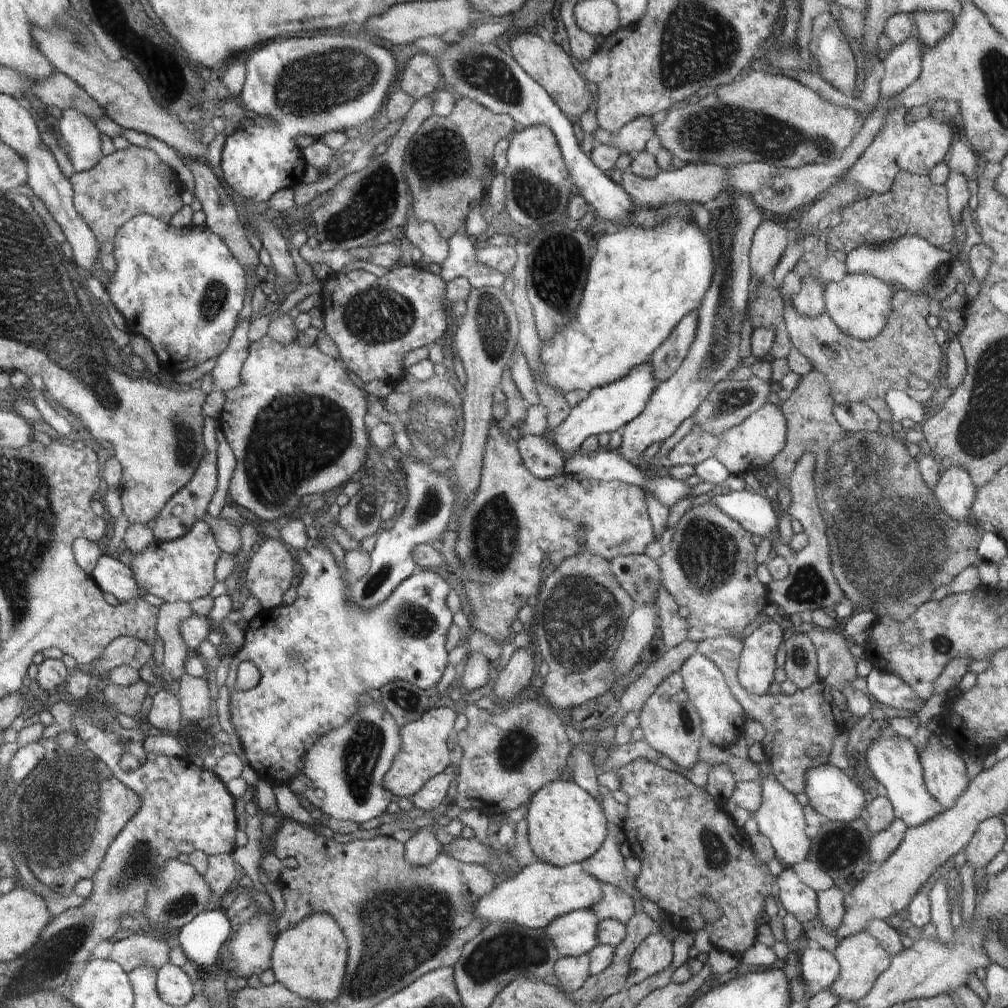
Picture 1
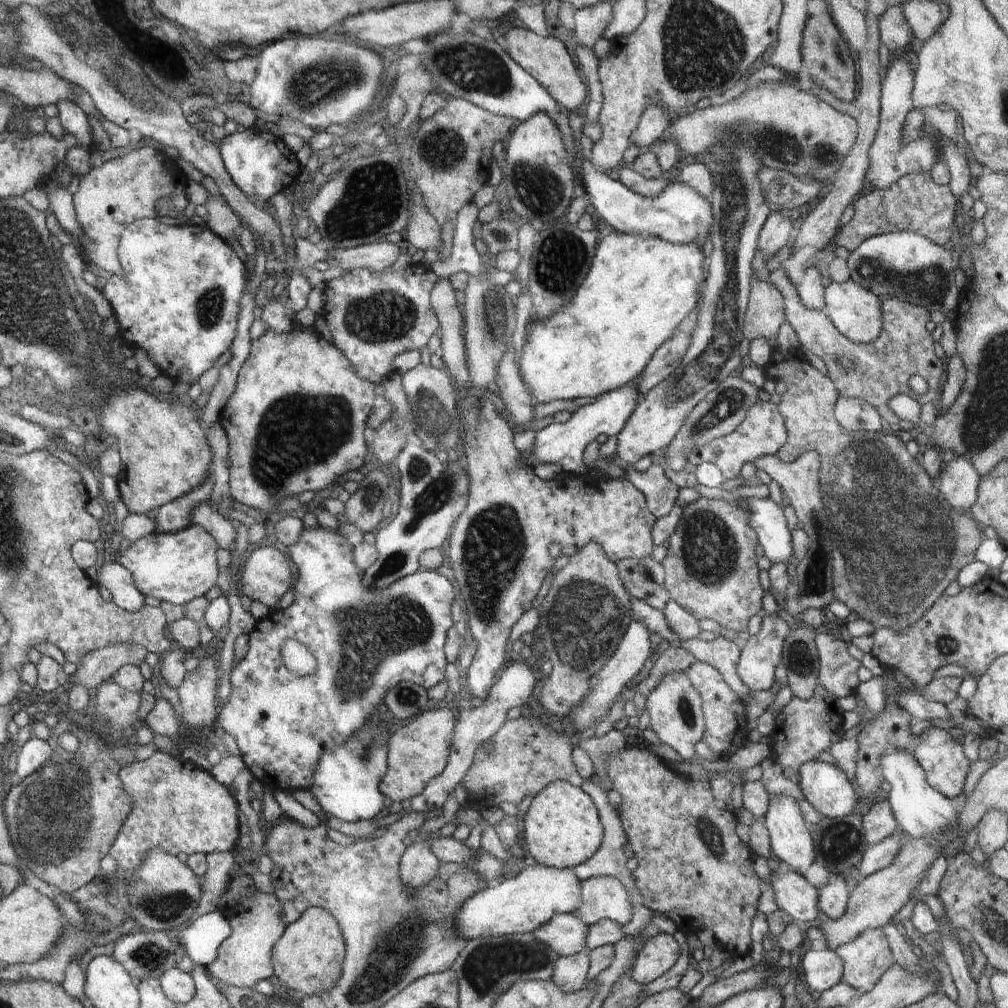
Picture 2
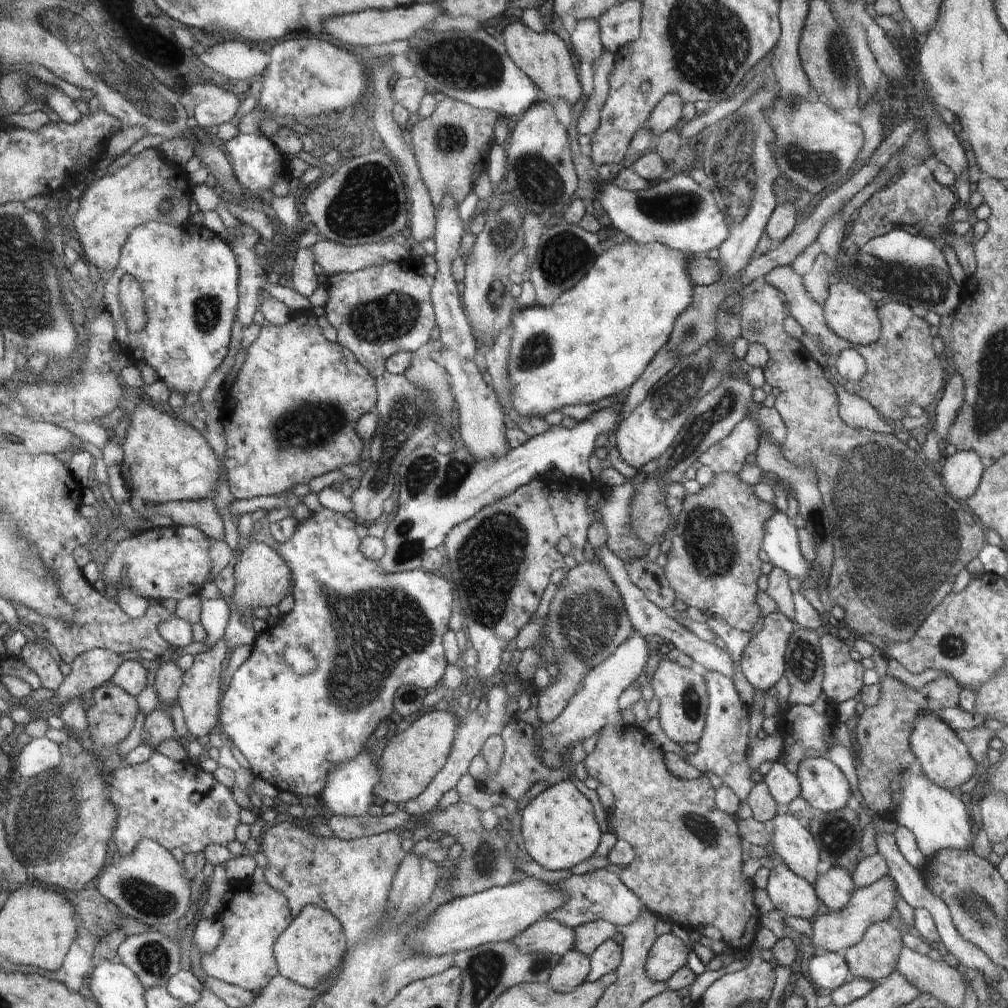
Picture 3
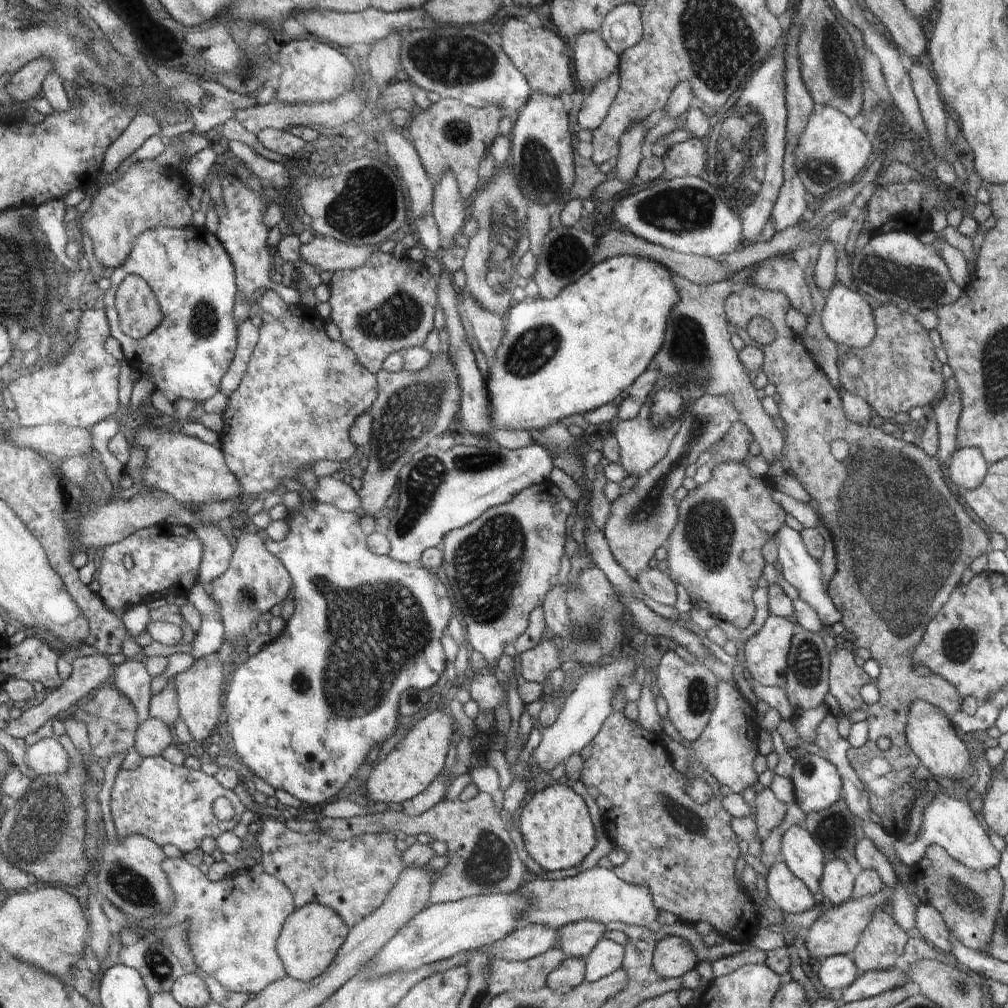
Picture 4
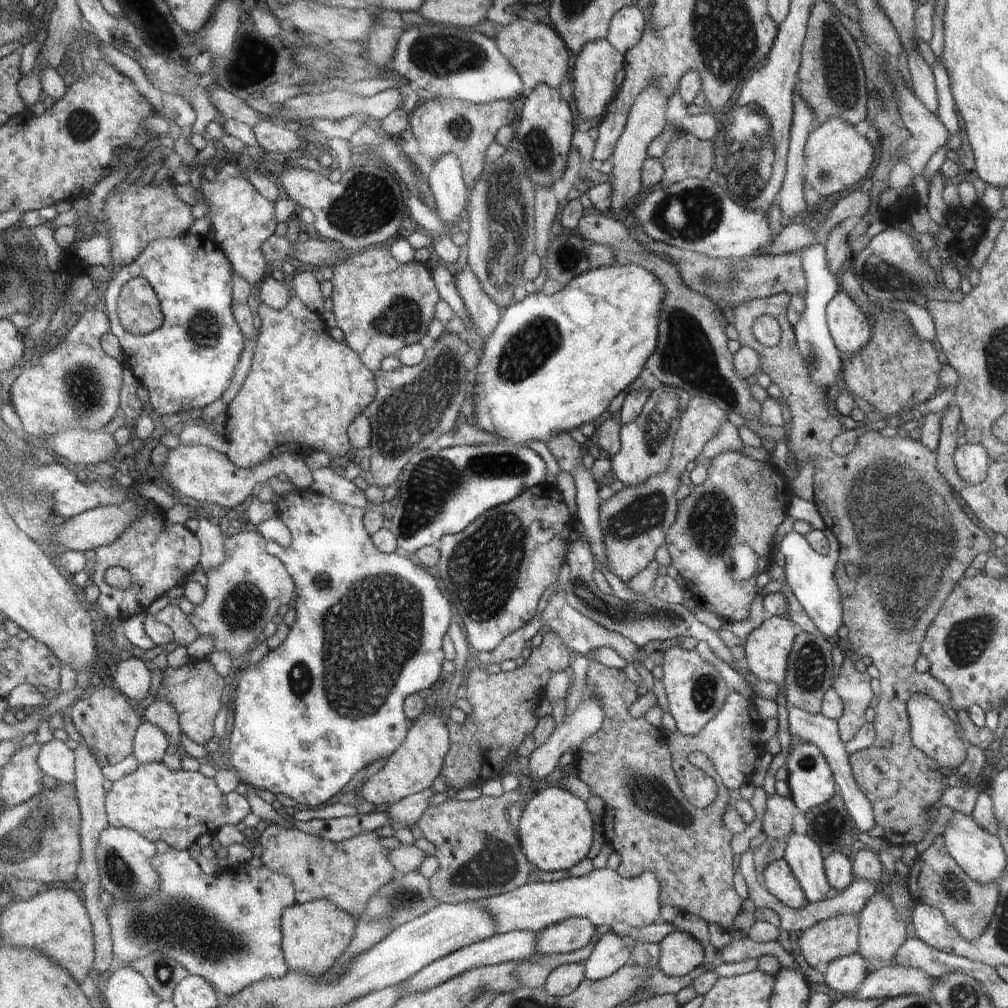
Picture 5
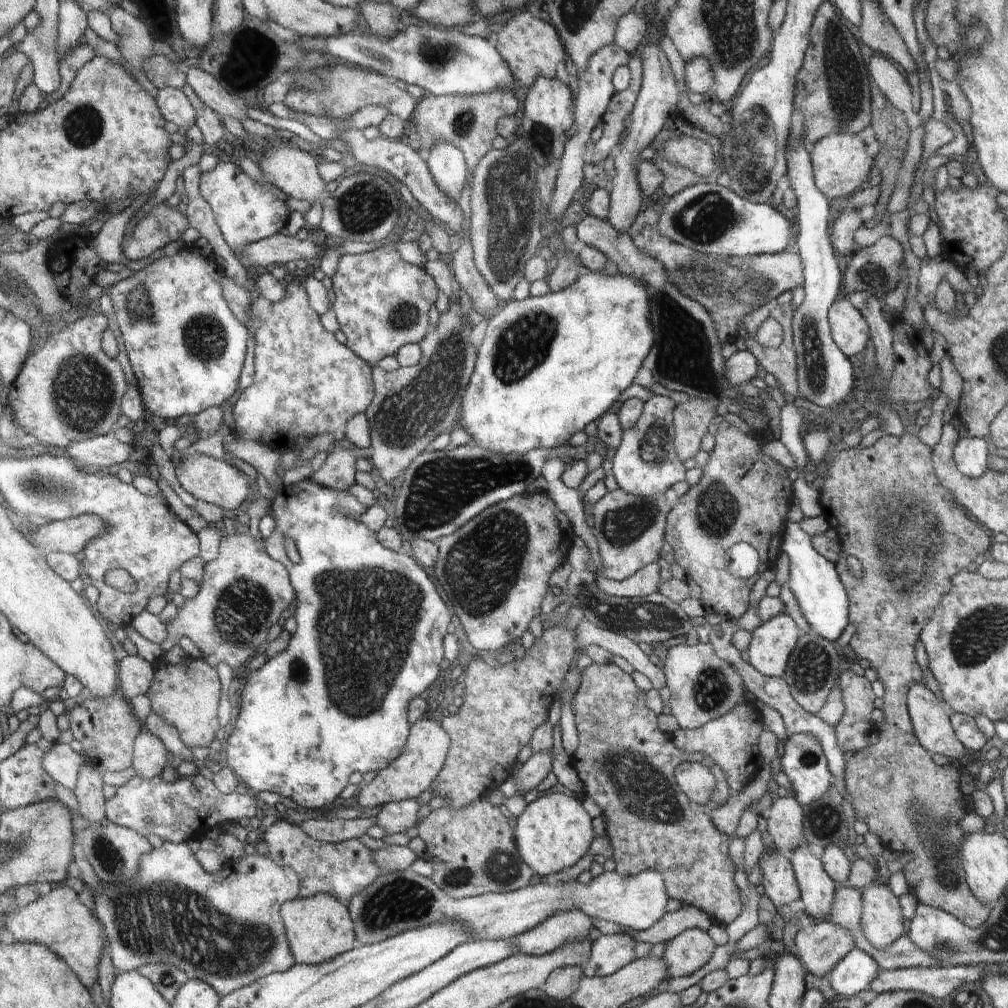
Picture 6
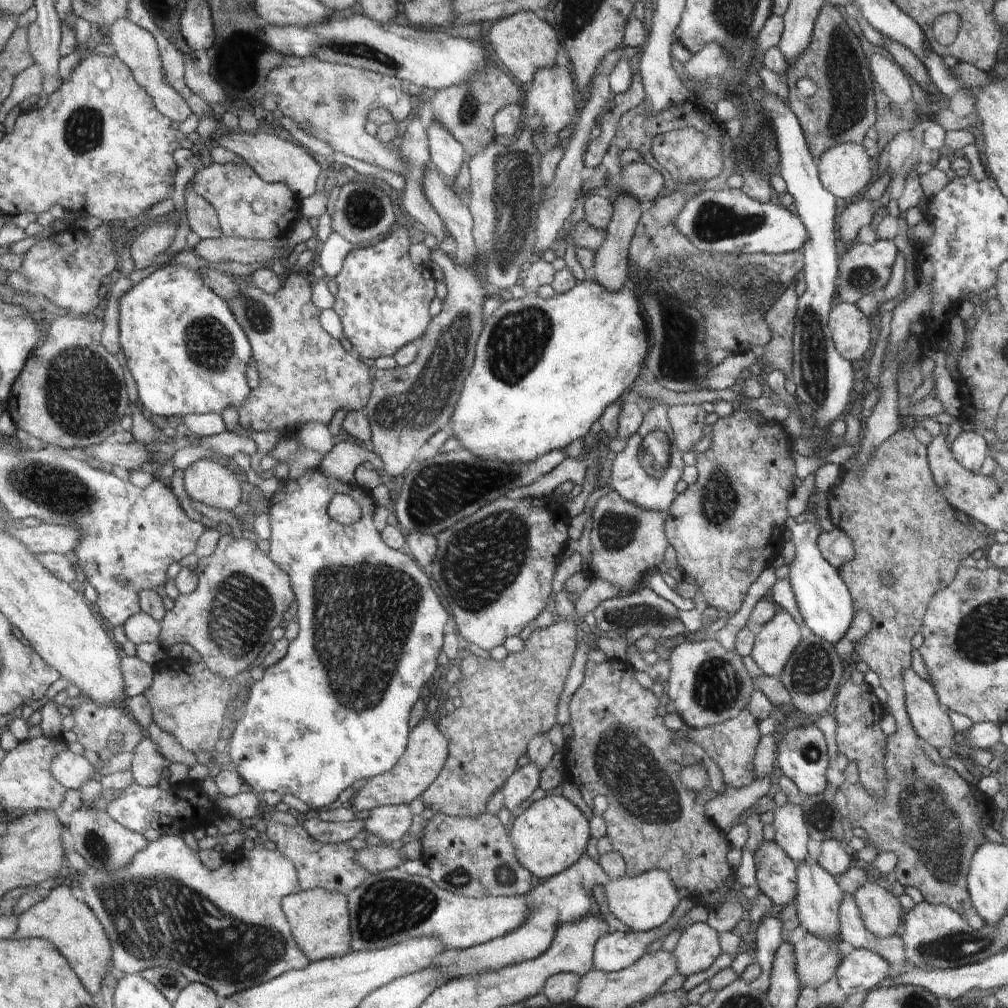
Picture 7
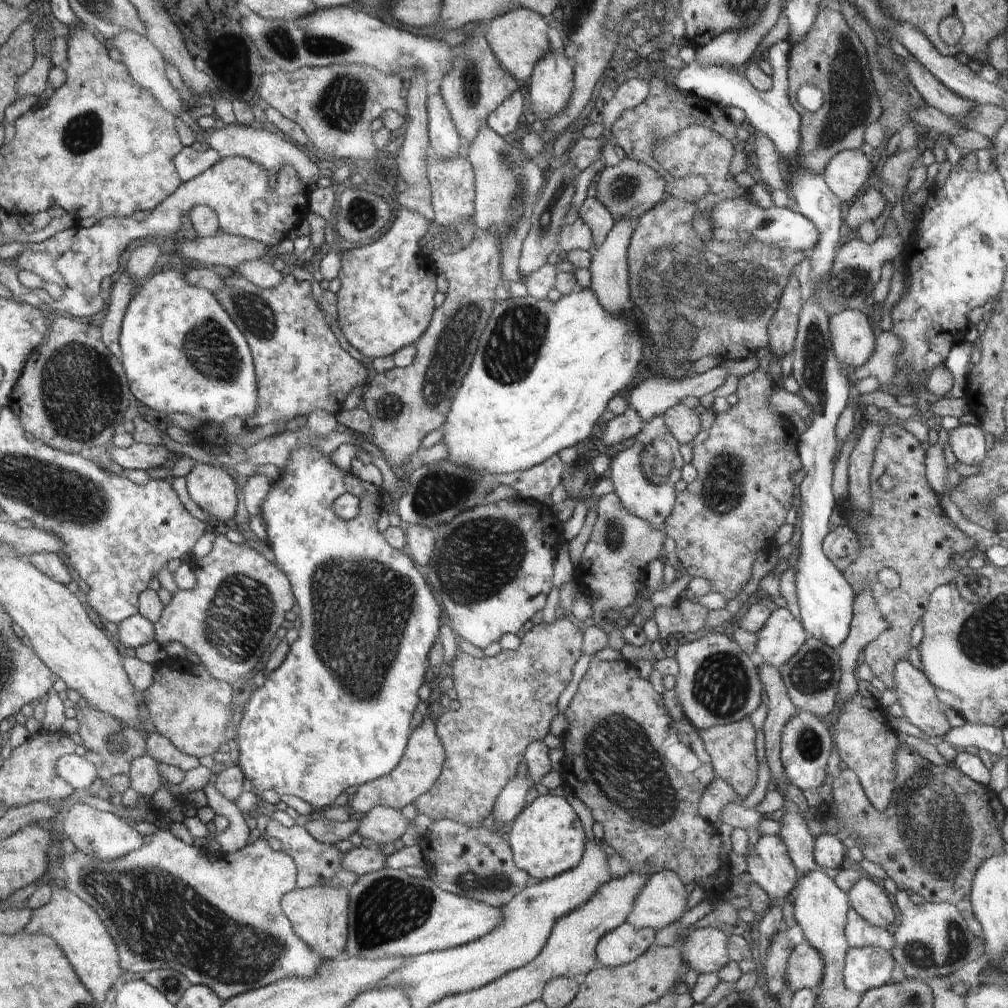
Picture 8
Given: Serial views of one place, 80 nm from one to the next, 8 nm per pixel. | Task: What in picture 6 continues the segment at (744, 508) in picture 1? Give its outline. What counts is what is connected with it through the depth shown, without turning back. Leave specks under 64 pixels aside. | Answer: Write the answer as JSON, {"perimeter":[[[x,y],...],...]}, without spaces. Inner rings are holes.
{"perimeter":[[[786,522],[781,548],[790,558],[787,583],[798,601],[798,606],[804,618],[811,626],[812,632],[819,634],[832,643],[836,642],[851,621],[849,617],[849,598],[835,564],[824,558],[813,547],[811,538],[800,527],[800,523]]]}

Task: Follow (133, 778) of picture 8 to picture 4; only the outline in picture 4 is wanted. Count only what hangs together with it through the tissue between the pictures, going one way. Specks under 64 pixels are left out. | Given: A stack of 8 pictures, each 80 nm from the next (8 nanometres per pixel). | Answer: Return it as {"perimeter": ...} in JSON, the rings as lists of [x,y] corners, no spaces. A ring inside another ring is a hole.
{"perimeter":[[[149,716],[137,730],[135,750],[139,753],[139,759],[150,756],[163,757],[164,750],[175,742],[173,729],[164,724],[160,718]]]}

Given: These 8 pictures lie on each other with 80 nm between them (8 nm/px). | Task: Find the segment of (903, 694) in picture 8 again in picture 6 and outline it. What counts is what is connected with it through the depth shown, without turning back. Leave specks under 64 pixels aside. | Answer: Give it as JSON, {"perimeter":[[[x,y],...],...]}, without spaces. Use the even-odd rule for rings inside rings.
{"perimeter":[[[913,682],[907,692],[907,709],[913,724],[913,731],[920,744],[931,754],[943,754],[949,762],[958,764],[958,759],[964,754],[964,745],[956,736],[950,722],[950,714],[945,712],[940,699],[920,682]]]}

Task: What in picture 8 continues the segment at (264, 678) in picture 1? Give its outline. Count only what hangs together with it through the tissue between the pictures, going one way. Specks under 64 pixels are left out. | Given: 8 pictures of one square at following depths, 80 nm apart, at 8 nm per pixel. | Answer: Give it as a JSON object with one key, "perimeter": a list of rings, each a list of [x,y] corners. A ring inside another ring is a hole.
{"perimeter":[[[300,446],[294,448],[288,464],[282,469],[282,473],[277,480],[273,480],[273,485],[266,494],[264,504],[262,504],[262,516],[266,520],[266,530],[268,530],[268,542],[274,551],[274,558],[277,566],[285,572],[289,578],[289,583],[294,582],[293,594],[297,596],[298,606],[300,607],[300,618],[296,625],[300,630],[298,640],[290,644],[288,656],[282,664],[270,674],[266,684],[252,693],[250,700],[242,708],[242,720],[239,722],[238,734],[232,743],[233,758],[239,766],[244,778],[252,781],[252,786],[257,795],[262,795],[265,790],[274,790],[280,795],[294,795],[310,804],[314,810],[322,806],[335,804],[334,800],[338,794],[342,794],[350,786],[366,785],[370,780],[375,780],[393,773],[401,763],[408,748],[409,738],[412,736],[410,731],[410,721],[414,711],[420,703],[418,698],[418,688],[422,686],[426,664],[428,664],[428,654],[432,644],[439,638],[442,626],[442,610],[424,582],[422,574],[416,570],[414,562],[408,560],[404,552],[398,552],[389,546],[378,532],[377,521],[382,510],[382,500],[380,500],[380,490],[376,486],[368,486],[368,482],[356,478],[352,473],[342,472],[330,462],[329,456],[320,456],[320,452],[312,446]],[[342,494],[352,494],[358,498],[360,510],[358,516],[352,520],[342,520],[338,514],[334,514],[332,504],[338,496]],[[350,650],[376,650],[384,654],[342,654]]]}

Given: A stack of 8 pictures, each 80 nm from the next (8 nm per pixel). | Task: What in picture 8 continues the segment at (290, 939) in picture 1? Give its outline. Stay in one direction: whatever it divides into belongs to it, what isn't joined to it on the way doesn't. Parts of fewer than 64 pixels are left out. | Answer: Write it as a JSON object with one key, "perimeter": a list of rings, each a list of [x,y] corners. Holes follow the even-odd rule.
{"perimeter":[[[334,886],[296,888],[281,900],[282,911],[289,919],[294,934],[304,940],[316,954],[326,960],[347,960],[349,890]]]}

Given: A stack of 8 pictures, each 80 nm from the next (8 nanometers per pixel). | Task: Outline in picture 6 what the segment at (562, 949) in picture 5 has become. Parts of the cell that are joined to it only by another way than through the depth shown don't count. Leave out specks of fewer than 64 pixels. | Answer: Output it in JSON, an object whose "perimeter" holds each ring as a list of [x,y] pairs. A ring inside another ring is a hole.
{"perimeter":[[[580,907],[558,909],[533,929],[511,937],[511,942],[518,953],[545,955],[552,953],[566,941],[580,940],[585,937],[592,926],[589,915]]]}

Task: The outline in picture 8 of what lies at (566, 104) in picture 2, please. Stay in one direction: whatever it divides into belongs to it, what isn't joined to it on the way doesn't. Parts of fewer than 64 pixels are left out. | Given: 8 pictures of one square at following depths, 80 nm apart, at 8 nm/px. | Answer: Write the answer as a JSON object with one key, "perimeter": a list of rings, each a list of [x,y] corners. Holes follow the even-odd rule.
{"perimeter":[[[515,8],[506,14],[491,20],[486,40],[496,55],[498,62],[519,81],[530,78],[532,68],[545,56],[548,50],[548,36],[546,36],[546,22],[536,11],[529,8]]]}

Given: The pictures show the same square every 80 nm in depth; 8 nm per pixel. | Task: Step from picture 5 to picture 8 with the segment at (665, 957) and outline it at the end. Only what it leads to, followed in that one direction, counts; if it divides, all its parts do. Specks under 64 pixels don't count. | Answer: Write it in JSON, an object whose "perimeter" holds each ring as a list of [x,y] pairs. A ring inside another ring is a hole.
{"perimeter":[[[696,928],[681,944],[686,966],[698,974],[718,972],[728,964],[728,934],[720,928]]]}

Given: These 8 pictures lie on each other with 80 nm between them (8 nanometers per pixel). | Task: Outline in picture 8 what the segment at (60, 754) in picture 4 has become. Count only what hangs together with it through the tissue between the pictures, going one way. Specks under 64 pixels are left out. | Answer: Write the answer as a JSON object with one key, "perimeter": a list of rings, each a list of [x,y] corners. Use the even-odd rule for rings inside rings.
{"perimeter":[[[76,753],[62,756],[55,768],[58,777],[66,780],[73,790],[91,790],[99,782],[97,768],[88,759]]]}

